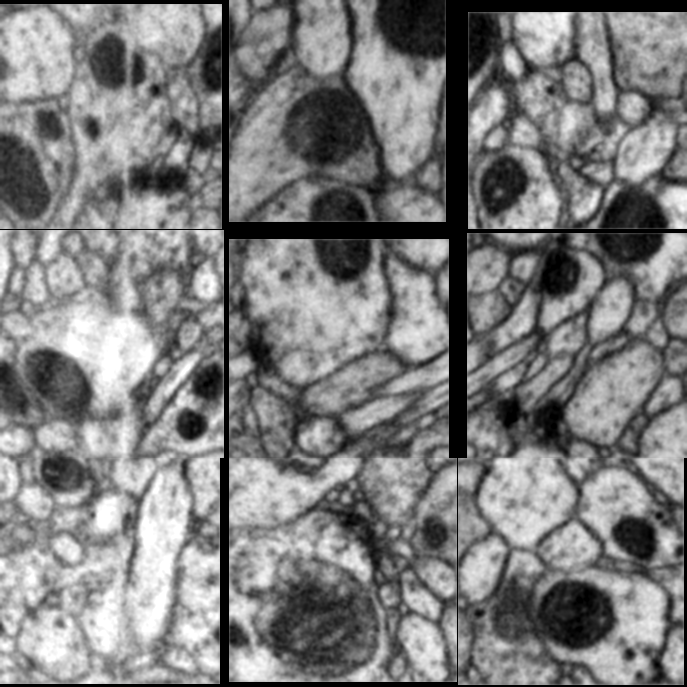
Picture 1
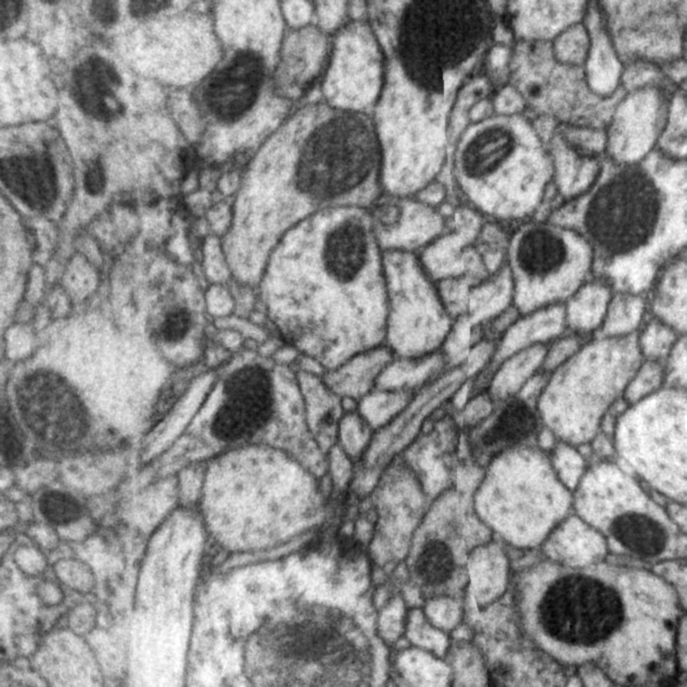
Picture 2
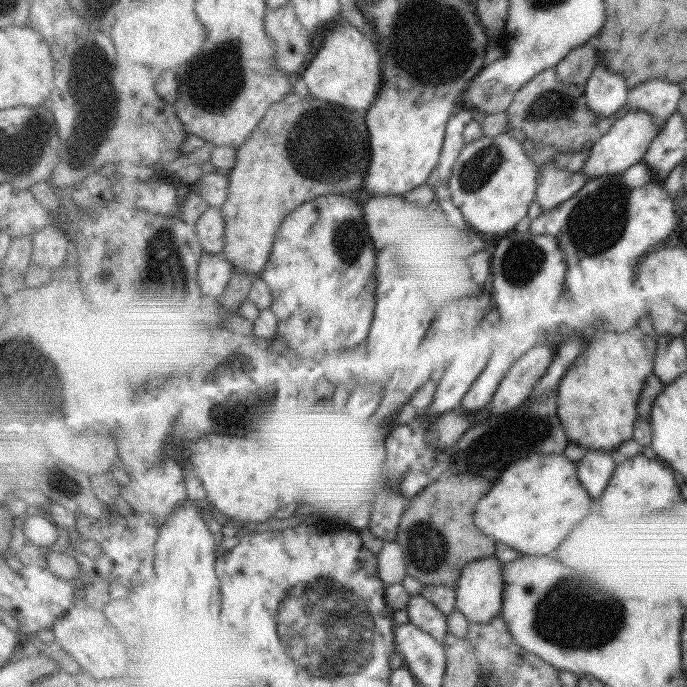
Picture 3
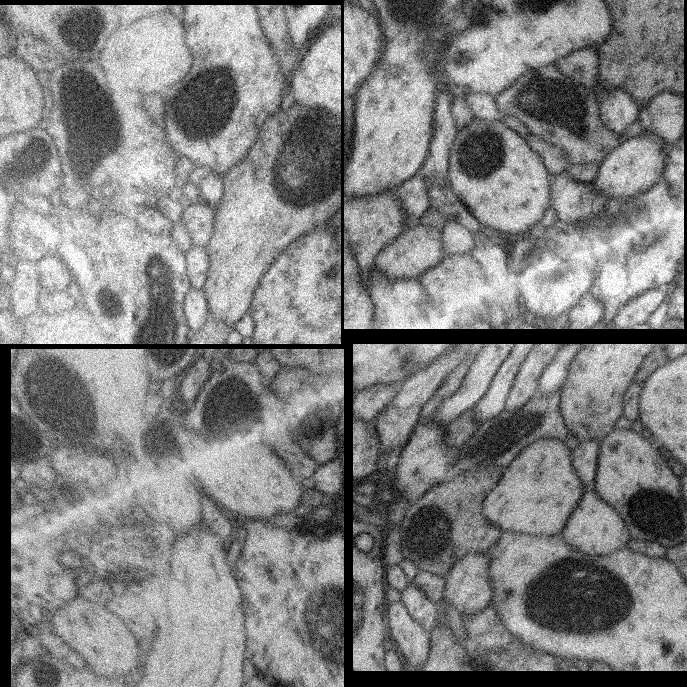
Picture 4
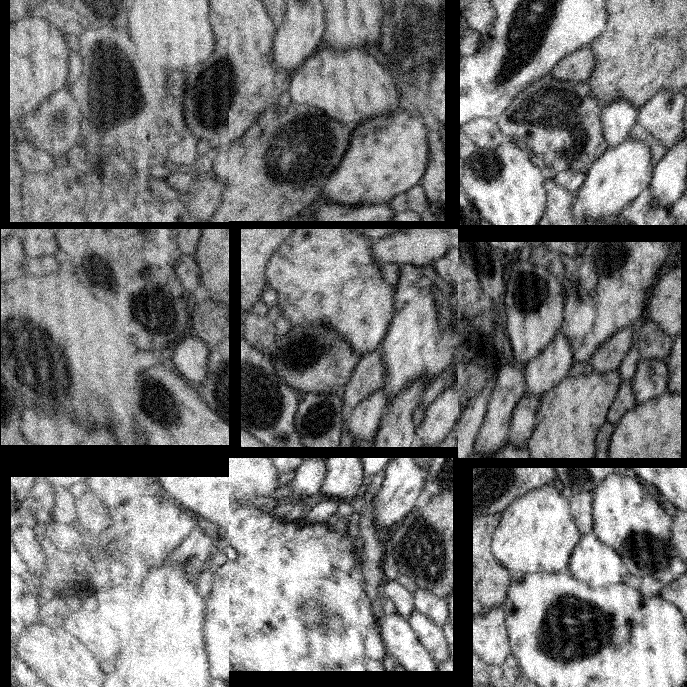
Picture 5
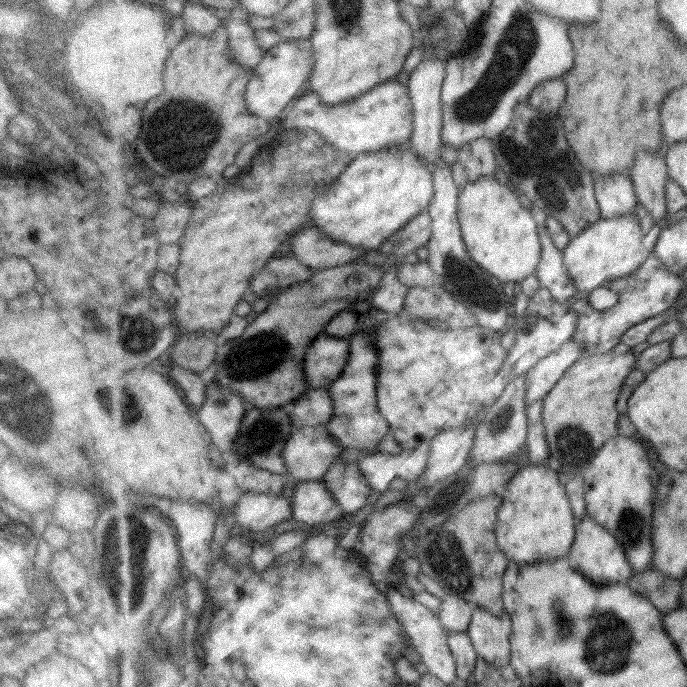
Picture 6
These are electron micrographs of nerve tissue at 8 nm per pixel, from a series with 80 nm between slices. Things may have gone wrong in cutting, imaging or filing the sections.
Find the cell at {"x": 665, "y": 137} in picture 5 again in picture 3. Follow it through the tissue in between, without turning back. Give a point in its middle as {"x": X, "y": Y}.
{"x": 656, "y": 97}

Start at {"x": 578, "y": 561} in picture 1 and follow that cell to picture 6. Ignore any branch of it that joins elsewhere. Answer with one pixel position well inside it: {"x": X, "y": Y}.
{"x": 595, "y": 553}

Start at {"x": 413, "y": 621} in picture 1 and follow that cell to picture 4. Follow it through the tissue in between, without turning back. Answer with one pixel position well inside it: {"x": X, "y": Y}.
{"x": 413, "y": 641}

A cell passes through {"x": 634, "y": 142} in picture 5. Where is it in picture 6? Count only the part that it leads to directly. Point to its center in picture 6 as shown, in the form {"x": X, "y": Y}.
{"x": 597, "y": 262}

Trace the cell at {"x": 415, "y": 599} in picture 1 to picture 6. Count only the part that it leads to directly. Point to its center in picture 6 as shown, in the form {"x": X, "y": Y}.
{"x": 466, "y": 654}

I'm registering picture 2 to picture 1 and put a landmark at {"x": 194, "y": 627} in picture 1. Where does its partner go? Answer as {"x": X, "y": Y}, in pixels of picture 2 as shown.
{"x": 196, "y": 670}

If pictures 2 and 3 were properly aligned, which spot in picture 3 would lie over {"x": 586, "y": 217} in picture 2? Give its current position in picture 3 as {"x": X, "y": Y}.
{"x": 567, "y": 219}

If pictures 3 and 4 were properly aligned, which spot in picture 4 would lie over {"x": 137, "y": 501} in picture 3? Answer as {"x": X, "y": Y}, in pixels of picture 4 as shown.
{"x": 151, "y": 498}

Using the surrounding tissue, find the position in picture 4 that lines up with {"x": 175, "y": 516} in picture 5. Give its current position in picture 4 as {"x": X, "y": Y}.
{"x": 190, "y": 501}

